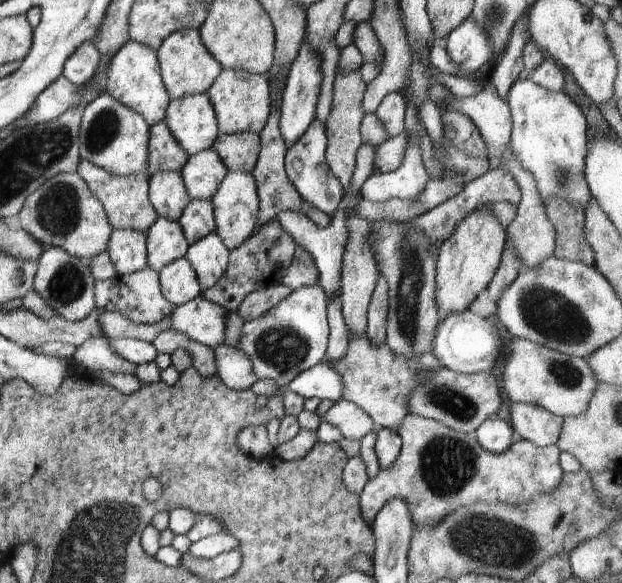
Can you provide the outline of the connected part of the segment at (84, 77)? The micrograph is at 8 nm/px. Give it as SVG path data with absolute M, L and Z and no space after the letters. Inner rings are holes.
M90 41L81 42L69 55L62 67L62 74L75 85L84 85L96 74L100 53Z

